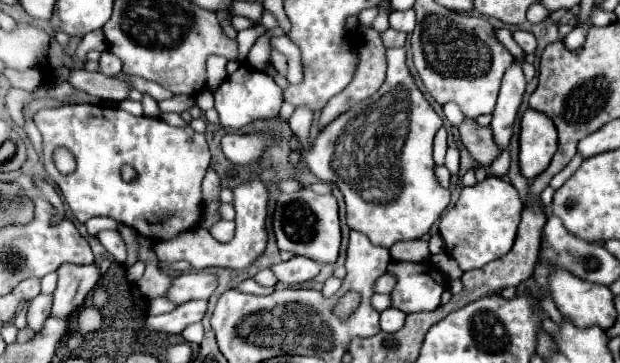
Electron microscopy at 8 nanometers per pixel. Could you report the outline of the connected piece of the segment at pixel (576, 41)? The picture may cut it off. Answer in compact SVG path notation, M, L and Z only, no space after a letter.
M588 18L584 24L578 24L566 38L564 38L564 44L568 46L568 48L582 48L584 46L584 38L586 38L586 34L588 34L588 30L590 30L590 26L592 26L592 20Z

